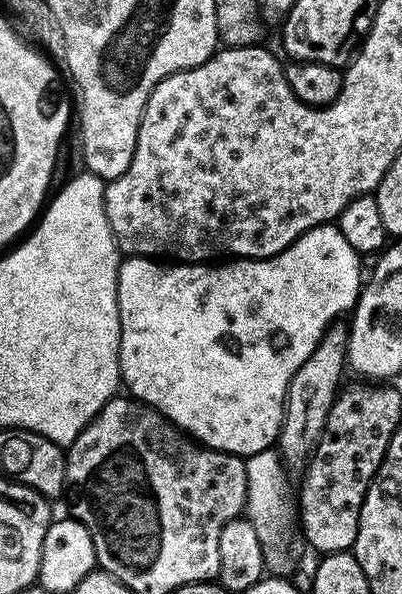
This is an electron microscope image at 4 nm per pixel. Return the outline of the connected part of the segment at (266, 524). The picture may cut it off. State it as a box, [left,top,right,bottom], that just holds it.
[246,450,293,576]

